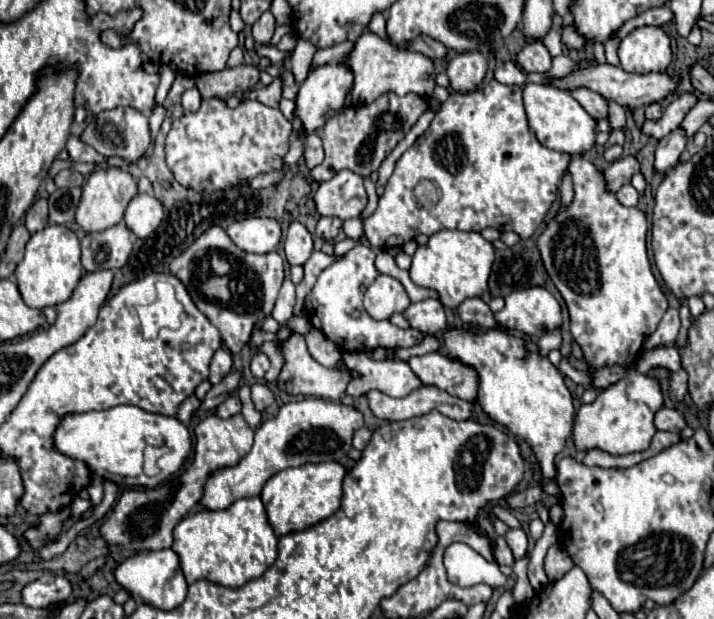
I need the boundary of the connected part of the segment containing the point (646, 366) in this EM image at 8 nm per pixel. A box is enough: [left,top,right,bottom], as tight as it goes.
[637,347,681,373]

